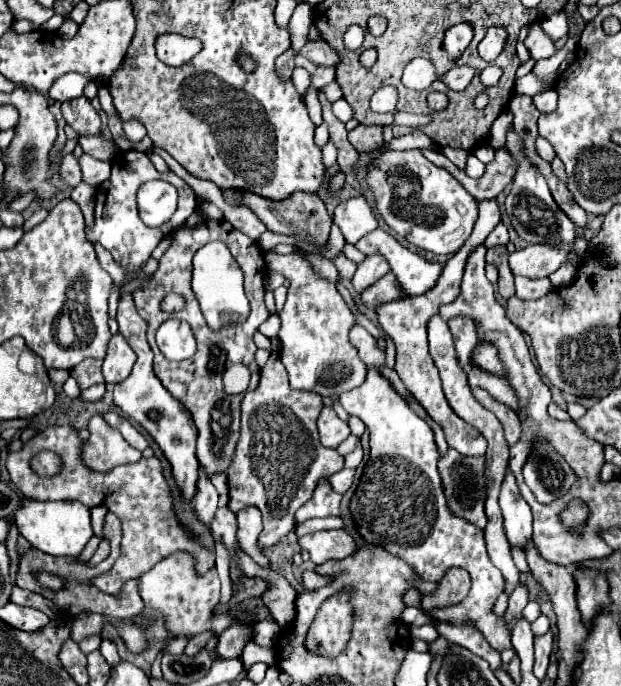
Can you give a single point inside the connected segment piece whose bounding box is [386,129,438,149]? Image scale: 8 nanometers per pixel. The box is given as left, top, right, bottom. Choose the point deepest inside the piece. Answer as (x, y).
(417, 140)

